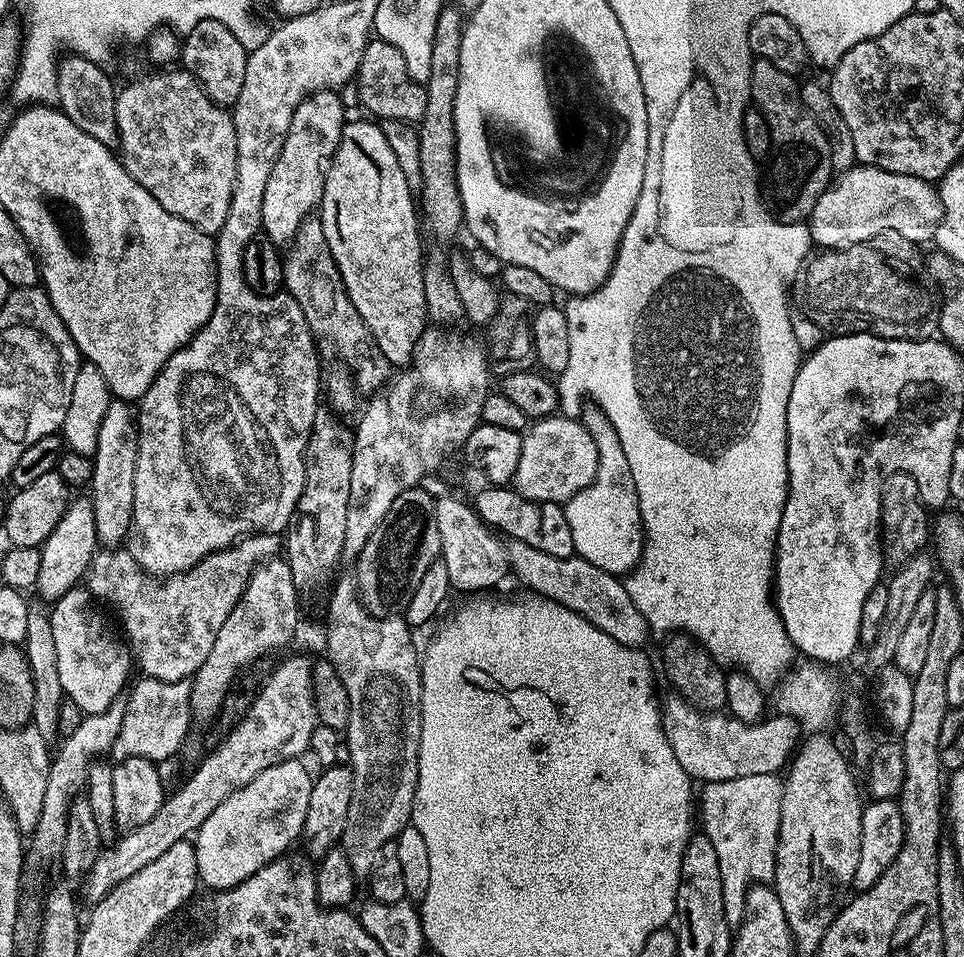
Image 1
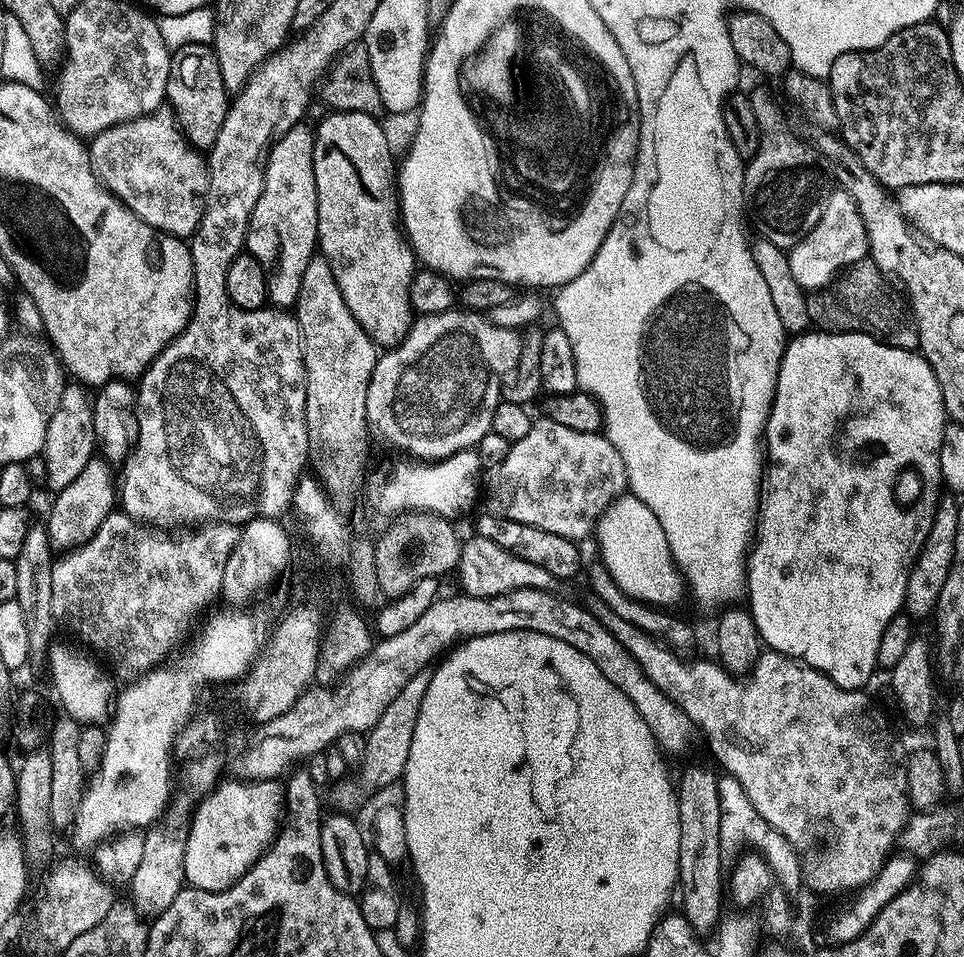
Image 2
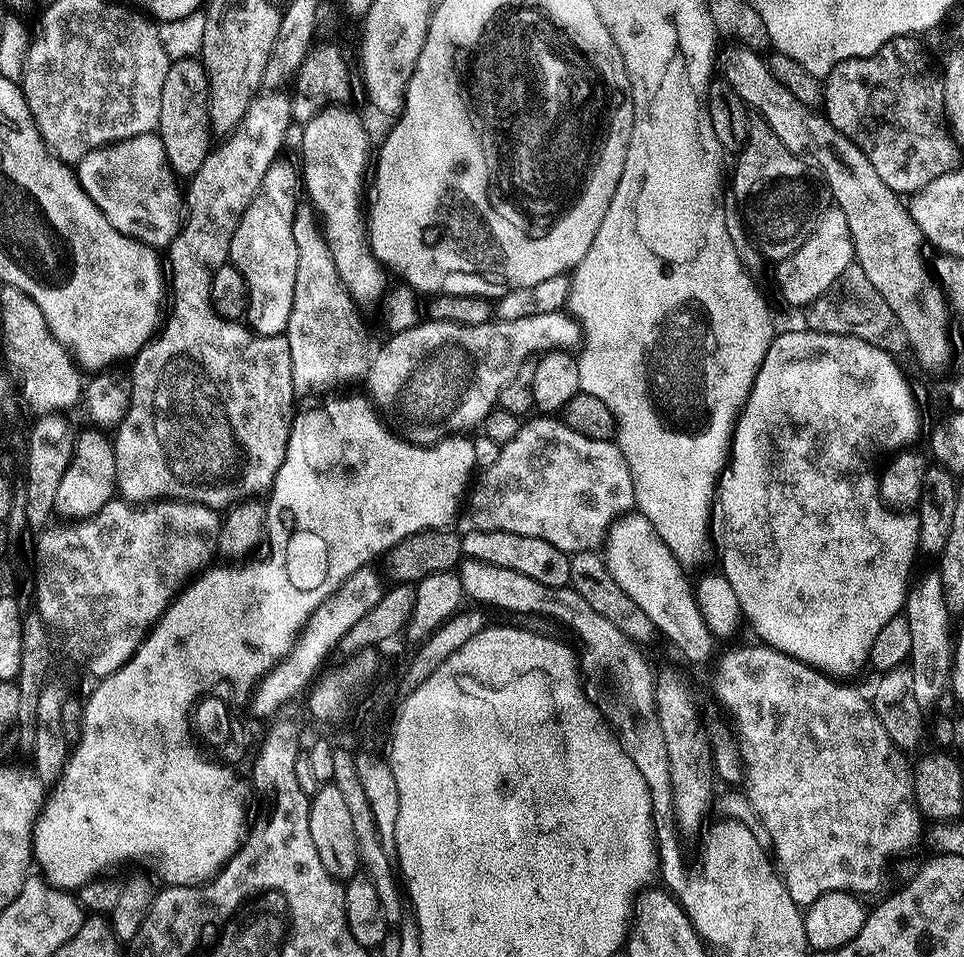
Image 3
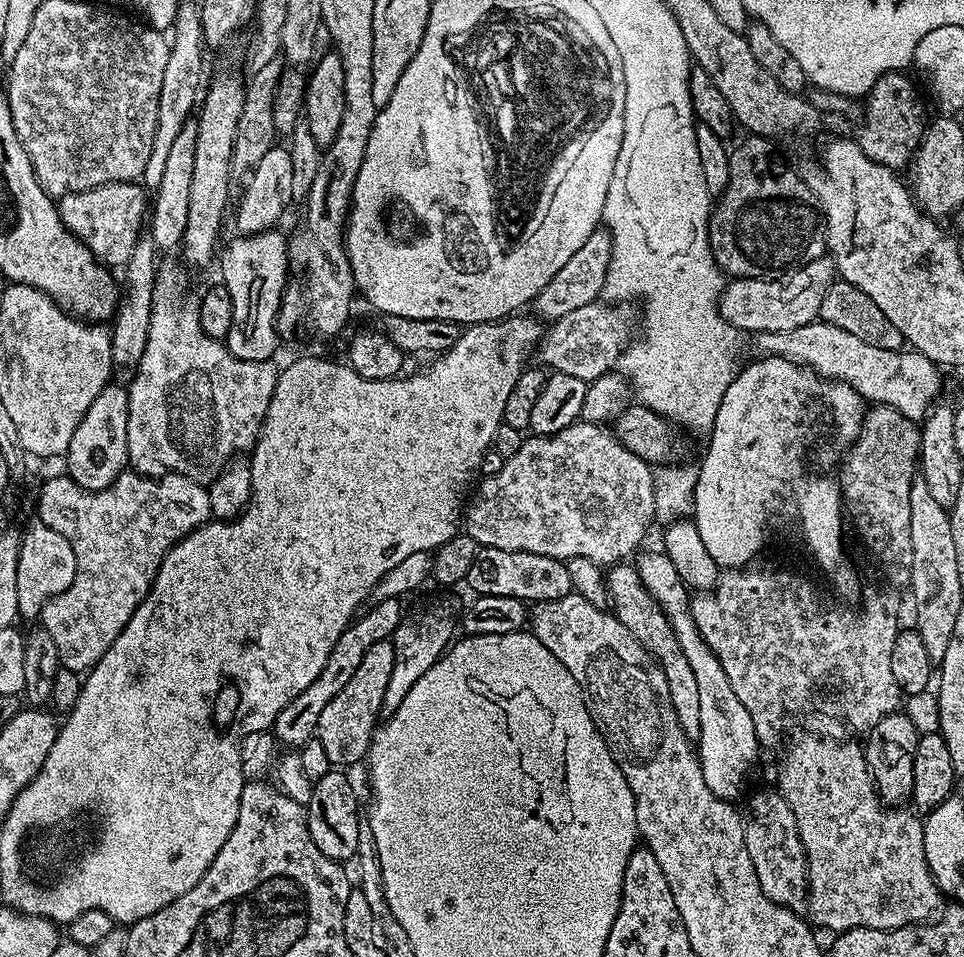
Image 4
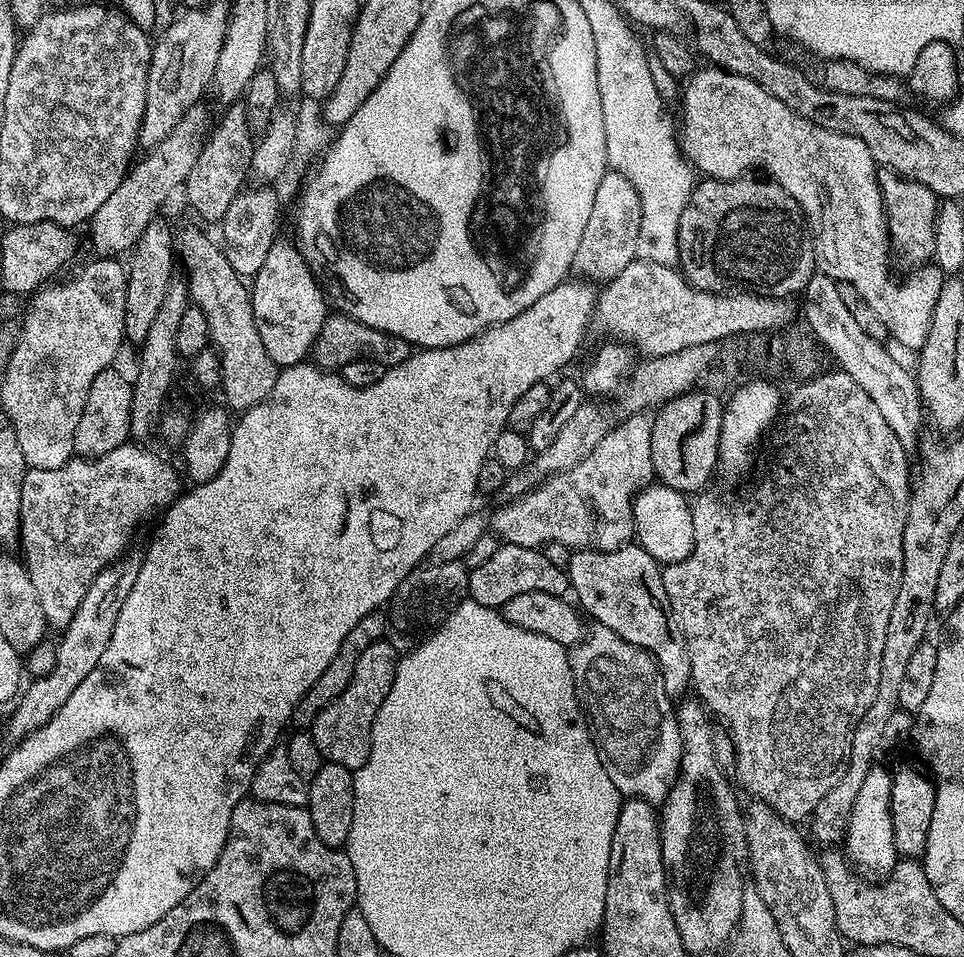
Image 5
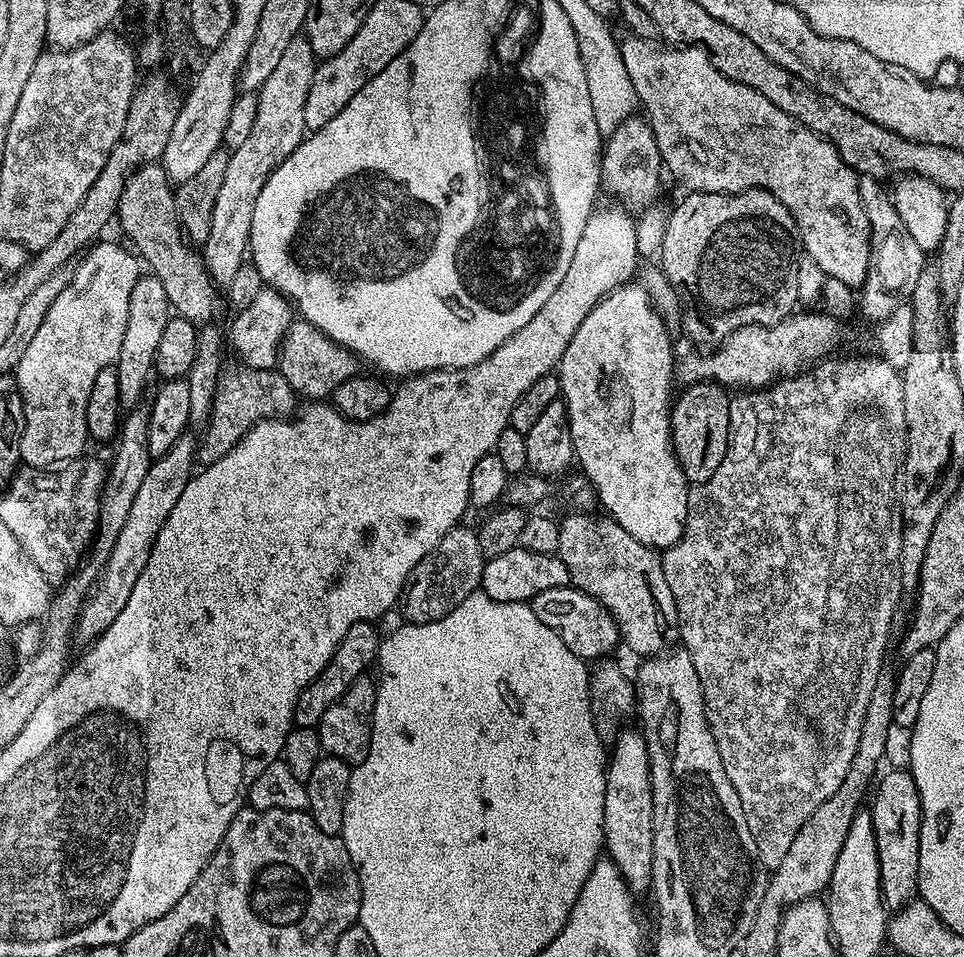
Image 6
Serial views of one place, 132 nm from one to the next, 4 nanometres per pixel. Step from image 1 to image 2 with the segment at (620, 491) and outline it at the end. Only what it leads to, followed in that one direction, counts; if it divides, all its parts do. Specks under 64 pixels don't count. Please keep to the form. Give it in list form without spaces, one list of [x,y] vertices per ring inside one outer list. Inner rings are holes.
[[[617,498],[596,521],[594,541],[600,547],[604,569],[612,574],[621,592],[649,606],[668,606],[680,592],[676,562],[668,553],[666,534],[660,532],[658,518],[635,498]]]

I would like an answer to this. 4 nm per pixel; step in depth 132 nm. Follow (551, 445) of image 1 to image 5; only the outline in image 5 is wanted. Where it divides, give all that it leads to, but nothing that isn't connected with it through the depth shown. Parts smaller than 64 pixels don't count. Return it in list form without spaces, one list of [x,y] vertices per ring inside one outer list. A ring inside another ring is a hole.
[[[624,418],[620,425],[609,427],[608,431],[600,437],[599,440],[593,443],[591,450],[583,453],[579,457],[580,460],[573,468],[568,468],[565,472],[560,472],[557,476],[552,476],[549,480],[544,480],[537,486],[533,492],[528,492],[524,496],[524,500],[512,500],[509,504],[504,504],[492,516],[491,531],[499,536],[501,541],[505,544],[517,544],[518,546],[526,546],[527,548],[540,548],[550,542],[558,542],[562,546],[566,546],[570,550],[583,550],[586,548],[594,548],[599,552],[620,548],[623,544],[629,543],[633,539],[636,531],[636,522],[634,520],[634,510],[632,509],[632,502],[636,498],[637,492],[645,487],[653,479],[654,473],[652,471],[652,455],[650,454],[650,446],[652,445],[652,420],[648,418]]]

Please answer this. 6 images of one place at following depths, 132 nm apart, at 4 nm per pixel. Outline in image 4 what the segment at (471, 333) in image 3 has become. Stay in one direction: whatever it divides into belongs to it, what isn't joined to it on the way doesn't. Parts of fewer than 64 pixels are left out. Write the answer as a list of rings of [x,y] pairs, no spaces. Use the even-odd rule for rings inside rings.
[[[604,302],[587,304],[578,306],[570,310],[570,314],[551,321],[538,343],[541,360],[539,363],[552,372],[574,374],[574,378],[582,378],[586,382],[607,375],[619,361],[620,354],[626,347],[620,316],[612,308],[615,307]]]

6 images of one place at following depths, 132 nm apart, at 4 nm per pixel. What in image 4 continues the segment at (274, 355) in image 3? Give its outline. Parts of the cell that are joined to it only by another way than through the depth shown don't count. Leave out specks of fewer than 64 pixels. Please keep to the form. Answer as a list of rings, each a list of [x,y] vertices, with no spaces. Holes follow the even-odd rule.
[[[168,260],[156,269],[149,334],[141,358],[135,365],[128,390],[126,446],[128,463],[135,471],[149,476],[188,468],[194,472],[214,470],[214,474],[192,474],[192,480],[209,485],[224,470],[224,465],[237,454],[247,453],[256,444],[274,394],[278,368],[272,360],[250,361],[238,358],[224,340],[215,340],[202,330],[198,318],[199,303],[187,296],[188,280],[184,272]]]

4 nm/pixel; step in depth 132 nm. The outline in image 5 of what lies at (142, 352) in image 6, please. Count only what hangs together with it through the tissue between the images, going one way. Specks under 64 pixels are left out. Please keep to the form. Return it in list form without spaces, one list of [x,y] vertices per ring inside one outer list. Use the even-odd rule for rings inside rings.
[[[157,218],[142,230],[134,249],[136,260],[127,261],[128,285],[126,286],[126,314],[124,315],[124,334],[136,346],[143,344],[144,339],[162,307],[166,295],[166,286],[174,279],[172,267],[177,267],[178,260],[174,255],[174,228],[163,218]]]

